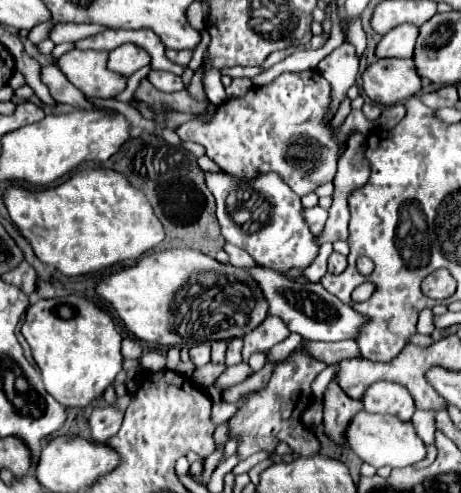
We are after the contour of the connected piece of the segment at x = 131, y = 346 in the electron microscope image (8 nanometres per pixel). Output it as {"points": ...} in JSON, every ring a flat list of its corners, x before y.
{"points":[[125,338,123,340,123,356,129,360,139,360,143,356,143,346,133,338]]}

